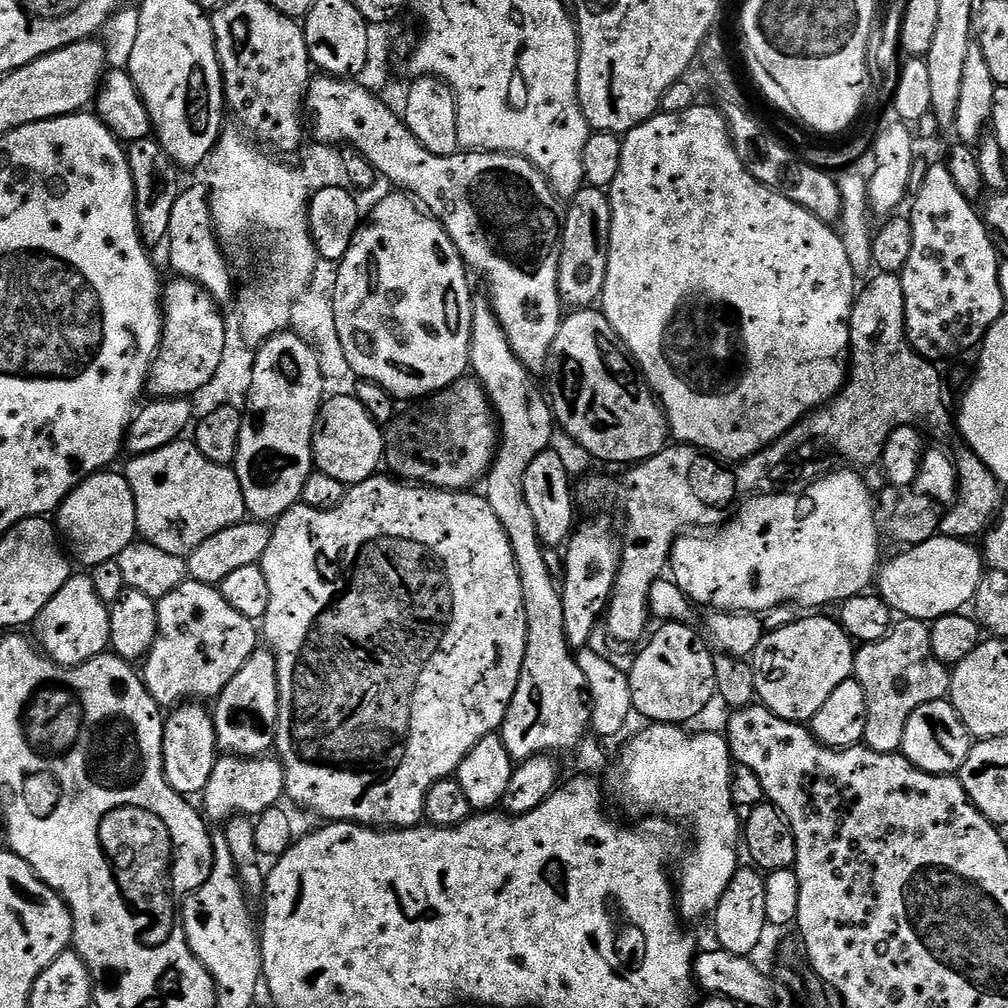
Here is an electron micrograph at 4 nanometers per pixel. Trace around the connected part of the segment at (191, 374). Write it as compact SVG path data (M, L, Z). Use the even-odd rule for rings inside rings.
M172 278L162 288L162 307L164 309L164 337L160 340L160 351L152 371L148 373L147 391L156 398L192 398L202 386L205 386L217 373L225 345L225 317L220 317L222 308L214 298L196 281Z

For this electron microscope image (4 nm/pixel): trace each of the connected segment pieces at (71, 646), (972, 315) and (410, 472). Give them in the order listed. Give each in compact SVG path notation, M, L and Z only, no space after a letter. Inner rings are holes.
M74 574L69 578L66 586L62 586L62 590L46 602L34 621L35 628L34 640L43 655L63 668L90 662L90 658L103 656L110 648L110 608L102 602L102 598L98 598L92 577L88 574Z
M933 163L923 179L922 190L918 192L916 197L911 201L912 204L912 245L908 248L908 257L904 260L904 272L899 273L902 282L902 294L906 298L906 334L908 341L912 344L913 350L918 355L924 357L925 360L933 362L941 362L940 360L948 360L951 356L960 356L963 352L968 352L983 344L984 335L990 330L990 326L994 326L994 322L998 322L1000 315L1006 310L1006 297L1002 294L1002 286L1000 285L1000 254L996 251L992 236L988 233L988 227L984 225L983 215L974 209L973 201L962 194L962 190L958 190L958 182L954 182L954 178L948 172L947 167L943 163Z
M462 378L439 393L440 404L429 408L416 408L413 412L402 411L387 425L384 432L384 459L387 471L405 482L441 488L444 491L465 491L480 481L491 468L499 443L498 424L479 381Z

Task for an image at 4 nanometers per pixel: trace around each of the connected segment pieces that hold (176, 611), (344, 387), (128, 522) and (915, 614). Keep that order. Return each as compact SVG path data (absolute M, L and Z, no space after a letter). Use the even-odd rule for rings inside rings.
M188 578L183 584L158 600L158 634L154 646L142 661L142 679L148 693L160 703L161 709L171 710L189 700L212 702L221 690L242 670L246 658L258 647L258 628L248 620L226 598L222 598L219 587L203 584Z
M317 257L314 272L311 275L312 283L295 300L295 304L291 308L291 322L289 324L291 331L311 345L318 354L319 369L323 376L323 390L329 399L353 396L358 381L352 373L352 367L346 360L334 317L334 290L337 289L339 269L339 261Z
M114 470L96 472L88 476L78 487L72 491L56 511L56 524L62 529L62 534L68 537L67 547L73 550L73 561L86 566L85 569L91 570L102 562L115 560L118 555L129 546L138 534L136 527L137 506L134 502L133 491L130 490L127 477L123 474L116 474Z
M937 534L926 542L905 547L902 552L878 572L879 596L901 617L931 622L943 615L963 613L982 588L980 579L986 573L986 565L975 543Z

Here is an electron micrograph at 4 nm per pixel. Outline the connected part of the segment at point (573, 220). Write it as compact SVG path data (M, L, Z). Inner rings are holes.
M582 187L567 205L566 215L562 220L562 235L560 238L558 290L560 291L561 301L569 309L591 309L603 294L606 270L608 269L611 225L612 207L605 189Z

